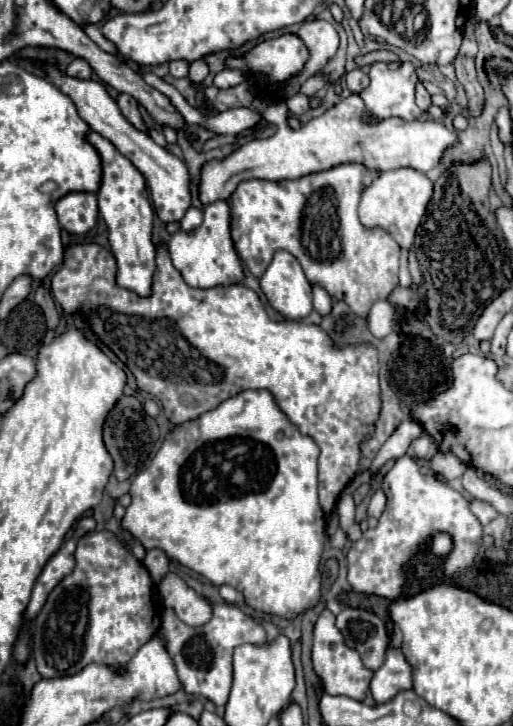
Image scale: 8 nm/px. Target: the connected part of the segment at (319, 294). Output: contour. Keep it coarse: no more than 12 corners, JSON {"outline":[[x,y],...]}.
{"outline":[[314,284],[314,310],[322,316],[332,308],[328,292]]}

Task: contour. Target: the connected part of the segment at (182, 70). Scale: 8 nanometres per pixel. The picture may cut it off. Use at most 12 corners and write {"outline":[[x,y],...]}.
{"outline":[[172,60],[170,74],[174,78],[188,76],[188,60]]}

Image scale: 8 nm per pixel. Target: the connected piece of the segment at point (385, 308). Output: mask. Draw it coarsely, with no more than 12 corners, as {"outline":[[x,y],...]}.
{"outline":[[378,300],[368,314],[368,328],[380,340],[392,332],[394,308]]}

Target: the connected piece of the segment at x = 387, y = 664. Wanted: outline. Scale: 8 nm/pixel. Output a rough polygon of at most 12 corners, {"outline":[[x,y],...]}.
{"outline":[[390,648],[370,680],[384,704],[412,688],[412,670],[402,652]]}

